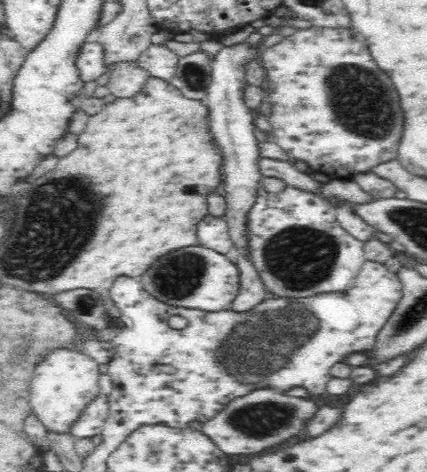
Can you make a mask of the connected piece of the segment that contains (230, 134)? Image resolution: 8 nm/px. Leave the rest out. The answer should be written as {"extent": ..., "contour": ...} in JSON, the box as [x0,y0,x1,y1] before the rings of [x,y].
{"extent":[200,42,265,314],"contour":[[[246,42],[224,46],[217,54],[211,57],[211,81],[207,87],[207,96],[200,100],[207,110],[206,128],[208,133],[212,134],[217,145],[223,154],[223,167],[221,173],[224,174],[225,186],[225,203],[226,208],[222,218],[226,221],[228,233],[231,236],[234,245],[233,255],[238,270],[241,273],[241,289],[231,302],[230,311],[235,314],[251,311],[255,305],[259,305],[265,300],[264,285],[261,285],[261,279],[255,275],[255,269],[251,269],[251,263],[247,259],[243,259],[246,255],[246,237],[244,223],[244,215],[250,208],[256,187],[262,183],[262,175],[259,173],[257,158],[260,158],[258,152],[258,141],[254,136],[255,129],[254,119],[255,112],[248,107],[243,101],[243,89],[247,87],[244,74],[243,62],[247,60],[257,59],[258,50],[250,47]]]}

